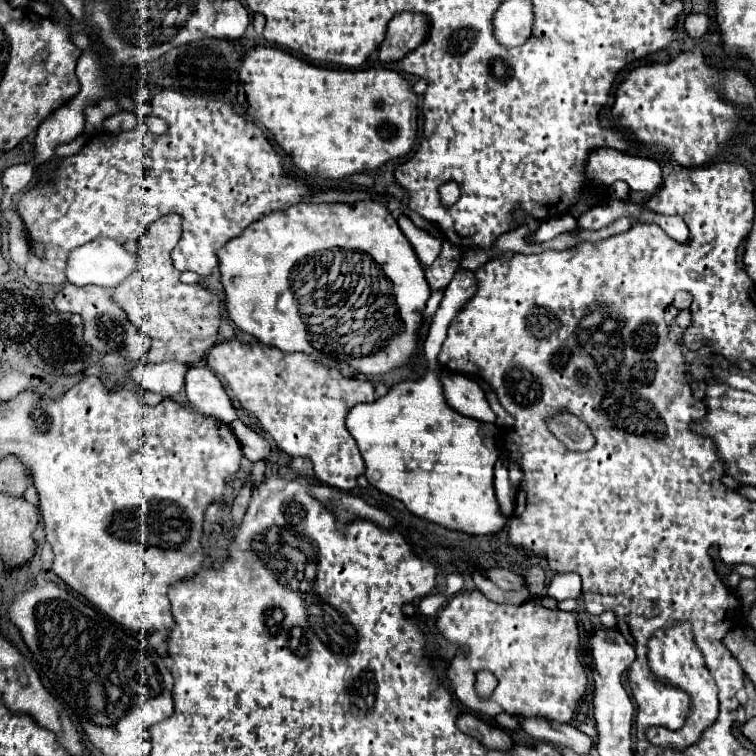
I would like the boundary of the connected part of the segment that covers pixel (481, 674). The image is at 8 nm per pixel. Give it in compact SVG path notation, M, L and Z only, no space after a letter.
M477 671L477 681L475 681L475 691L481 699L489 699L493 695L493 689L497 687L497 677L491 671Z

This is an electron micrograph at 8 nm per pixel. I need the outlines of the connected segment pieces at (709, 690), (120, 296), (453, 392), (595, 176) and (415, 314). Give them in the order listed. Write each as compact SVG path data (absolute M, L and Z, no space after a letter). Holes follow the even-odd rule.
M679 621L675 625L669 625L669 627L663 627L663 629L655 631L651 635L647 647L649 647L647 661L649 661L651 671L657 677L665 677L667 683L673 683L675 687L681 687L691 697L691 713L689 713L687 723L685 723L683 729L669 731L669 729L663 729L663 727L651 727L651 729L647 729L647 737L657 747L671 747L675 751L685 751L687 747L695 745L699 741L701 733L717 721L717 715L719 715L717 685L715 685L709 669L705 667L705 661L703 661L703 655L701 655L699 647L693 641L693 631L691 631L689 623Z
M171 213L155 221L147 233L139 239L139 257L137 257L137 269L123 281L123 285L111 289L113 301L125 311L127 319L151 339L151 349L147 353L149 363L161 363L161 361L177 361L183 365L197 365L205 359L209 349L217 343L217 327L221 323L221 301L211 291L203 289L201 285L183 285L179 281L179 271L171 263L171 249L181 237L181 217Z
M443 371L441 383L445 389L445 399L455 411L483 423L495 423L497 417L475 380L461 373Z
M615 149L593 151L585 173L589 179L605 183L607 187L615 181L625 181L631 191L655 193L663 185L661 167L653 159L621 153Z
M375 199L371 201L359 201L359 203L299 203L299 205L293 205L289 209L283 209L283 211L273 211L261 219L257 219L255 223L251 223L239 237L227 241L219 251L217 251L217 259L219 259L219 273L221 273L221 285L223 285L223 291L225 291L225 307L227 307L227 313L229 313L229 319L245 333L251 333L253 337L257 337L263 345L269 345L269 347L277 347L281 349L283 353L291 353L291 351L301 351L305 355L313 355L313 349L311 349L311 341L307 341L307 325L303 325L303 319L299 317L299 305L295 305L295 293L291 293L291 273L293 271L303 271L303 273L313 273L313 269L307 269L307 267L327 267L331 263L327 263L329 259L337 263L337 267L347 267L349 273L347 273L347 281L349 283L359 283L363 281L365 283L365 289L363 289L363 307L361 307L361 331L355 329L357 323L347 331L347 341L345 341L345 363L349 363L353 369L365 373L365 375L383 375L395 367L401 367L409 361L415 361L417 357L417 331L423 323L423 313L421 309L425 309L425 303L431 295L429 291L429 285L425 281L425 271L421 267L421 263L417 261L417 255L413 251L413 247L409 245L407 237L401 233L397 221L393 219L393 215L387 211L387 207ZM373 323L373 335L371 331L365 331L365 325Z

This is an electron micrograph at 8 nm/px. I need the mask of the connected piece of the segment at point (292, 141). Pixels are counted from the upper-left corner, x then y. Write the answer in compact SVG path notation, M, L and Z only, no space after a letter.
M251 47L241 63L239 81L245 89L253 115L261 121L277 145L291 155L293 163L325 179L341 179L347 175L373 171L385 161L403 157L411 151L417 133L417 97L409 83L395 71L383 66L367 69L331 69L315 67L303 59L277 47Z

